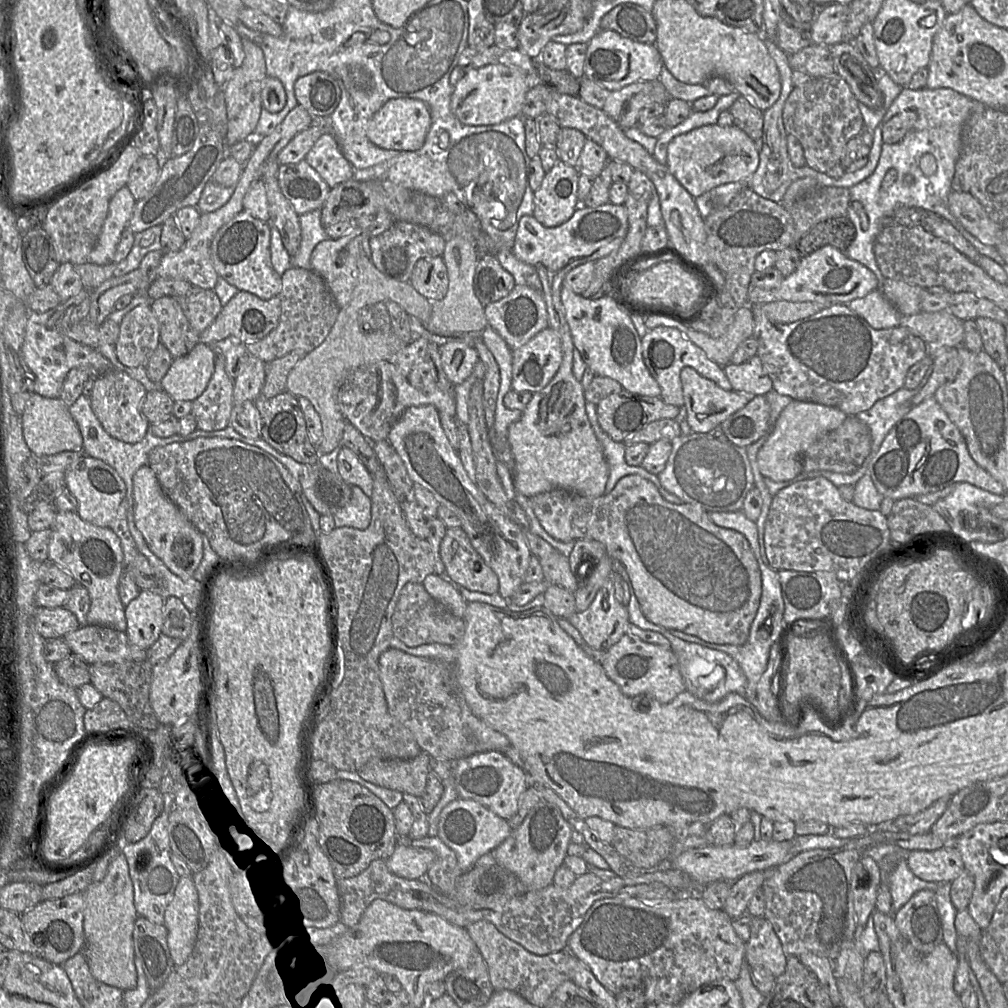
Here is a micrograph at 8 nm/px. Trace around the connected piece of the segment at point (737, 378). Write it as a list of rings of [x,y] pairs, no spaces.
[[[757,355],[742,364],[729,363],[723,368],[736,392],[757,396],[767,395],[773,390],[772,380]]]

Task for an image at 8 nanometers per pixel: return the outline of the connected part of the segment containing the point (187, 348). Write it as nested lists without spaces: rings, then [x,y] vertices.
[[[174,297],[151,300],[150,306],[158,320],[160,343],[174,359],[186,355],[199,343],[200,333],[190,325]]]

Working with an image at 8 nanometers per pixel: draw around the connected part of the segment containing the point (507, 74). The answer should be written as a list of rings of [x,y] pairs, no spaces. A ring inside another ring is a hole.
[[[489,64],[465,73],[451,94],[450,107],[455,117],[464,125],[497,125],[521,115],[525,95],[531,80],[516,68],[502,64]]]

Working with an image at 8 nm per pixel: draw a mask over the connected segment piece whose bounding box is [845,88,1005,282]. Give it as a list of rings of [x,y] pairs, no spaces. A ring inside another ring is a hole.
[[[903,88],[887,108],[881,122],[876,127],[877,129],[881,123],[886,123],[892,117],[907,110],[916,111],[918,114],[914,128],[899,143],[884,143],[882,145],[881,155],[874,172],[863,181],[849,188],[850,201],[860,202],[863,206],[863,210],[868,217],[868,228],[862,230],[860,215],[853,206],[847,208],[846,216],[853,223],[856,232],[855,238],[845,253],[850,259],[871,270],[880,282],[884,278],[876,263],[873,252],[874,242],[883,228],[882,219],[892,216],[895,210],[902,206],[918,207],[940,215],[949,221],[979,254],[989,257],[1001,266],[1005,266],[1005,262],[997,249],[984,245],[970,234],[948,208],[948,196],[952,191],[951,184],[955,173],[955,165],[961,153],[962,129],[976,103],[978,102],[949,88],[923,88],[919,90]],[[925,154],[933,155],[937,162],[937,170],[932,176],[925,176],[919,167],[919,161]],[[889,170],[896,171],[896,179],[890,186],[883,187],[882,181]]]

